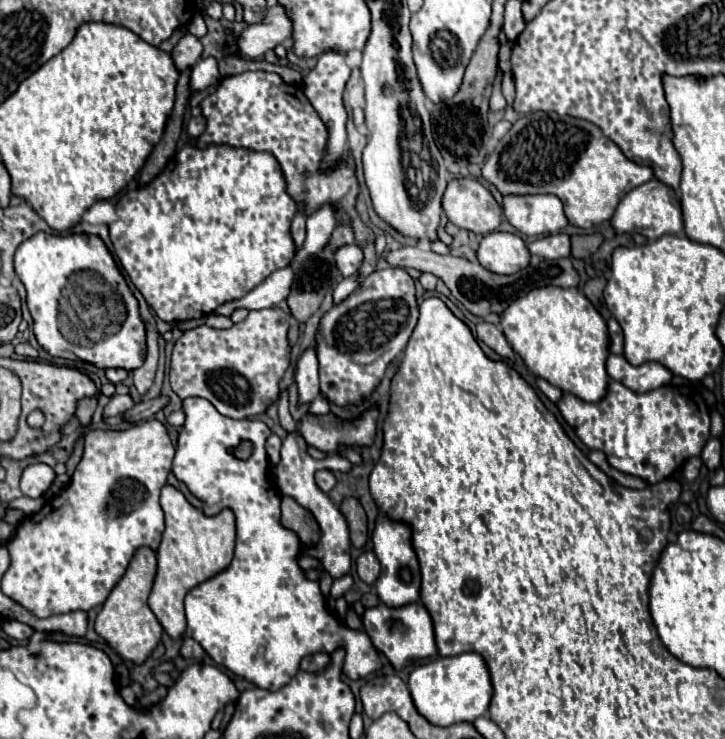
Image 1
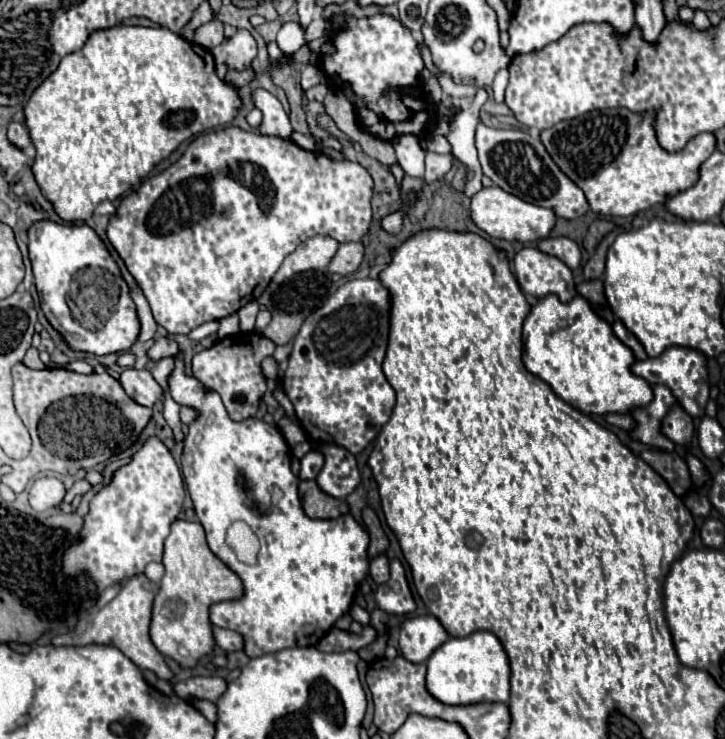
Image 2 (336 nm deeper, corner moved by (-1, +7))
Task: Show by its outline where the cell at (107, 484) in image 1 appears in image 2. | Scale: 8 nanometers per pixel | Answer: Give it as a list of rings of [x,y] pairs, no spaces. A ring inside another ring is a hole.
[[[157,437],[149,439],[141,451],[135,453],[133,461],[121,467],[113,481],[93,497],[89,513],[85,515],[81,541],[63,555],[65,575],[89,573],[99,591],[103,591],[115,581],[143,573],[147,563],[161,561],[163,541],[183,509],[183,499],[185,487],[175,459]]]

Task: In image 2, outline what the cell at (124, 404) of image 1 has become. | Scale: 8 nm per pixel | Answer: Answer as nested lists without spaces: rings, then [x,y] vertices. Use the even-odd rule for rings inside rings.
[[[125,369],[119,377],[125,393],[139,405],[153,407],[157,399],[163,399],[161,385],[153,379],[149,369]]]

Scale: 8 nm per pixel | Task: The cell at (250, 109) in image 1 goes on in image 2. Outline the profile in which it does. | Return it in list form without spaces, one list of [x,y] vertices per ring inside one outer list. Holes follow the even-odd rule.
[[[237,29],[237,33],[229,41],[223,41],[211,53],[215,57],[215,63],[227,63],[229,69],[239,71],[251,65],[257,55],[257,45],[247,29]]]

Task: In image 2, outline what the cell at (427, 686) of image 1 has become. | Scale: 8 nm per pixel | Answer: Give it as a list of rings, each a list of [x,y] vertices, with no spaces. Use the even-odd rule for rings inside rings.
[[[475,631],[467,637],[447,639],[427,661],[427,689],[447,705],[469,705],[481,701],[509,701],[509,657],[491,631]]]

